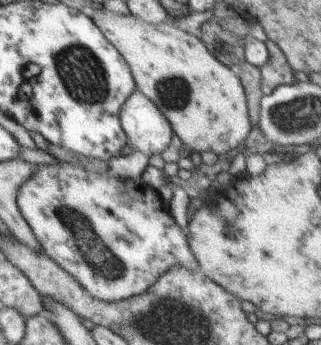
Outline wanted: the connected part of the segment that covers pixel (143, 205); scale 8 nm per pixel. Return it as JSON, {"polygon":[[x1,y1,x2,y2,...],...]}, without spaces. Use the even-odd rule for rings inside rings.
{"polygon":[[68,163,37,165,33,177,17,193,17,205,49,259,68,273,91,296,106,302,118,302,144,294,173,266,199,272,199,264,190,250,186,231,171,217,160,195,143,181,88,172]]}

